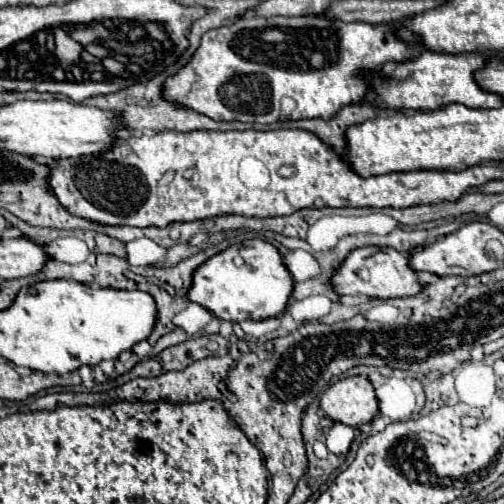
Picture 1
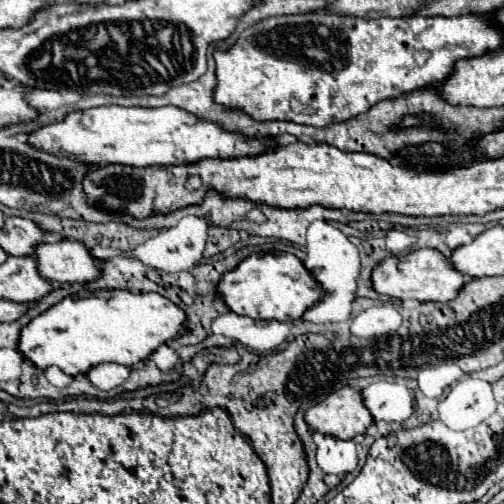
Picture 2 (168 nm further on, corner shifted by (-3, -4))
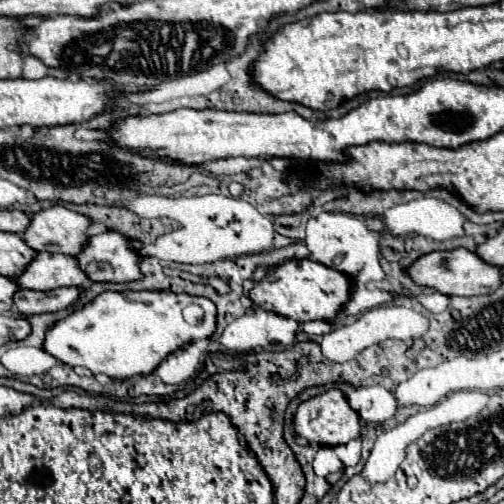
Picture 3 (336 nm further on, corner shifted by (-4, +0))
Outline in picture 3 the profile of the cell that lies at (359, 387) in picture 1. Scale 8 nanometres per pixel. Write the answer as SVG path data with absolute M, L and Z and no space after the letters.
M336 388L302 402L298 406L296 416L294 416L294 432L298 436L306 438L310 444L320 444L320 446L346 444L346 442L358 438L360 430L362 430L360 416L350 408L346 394L342 390L336 390Z

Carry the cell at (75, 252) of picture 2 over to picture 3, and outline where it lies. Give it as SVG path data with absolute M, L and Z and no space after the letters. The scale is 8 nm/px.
M118 232L90 236L90 246L76 256L84 274L92 282L130 282L140 280L140 256L128 246L128 238Z

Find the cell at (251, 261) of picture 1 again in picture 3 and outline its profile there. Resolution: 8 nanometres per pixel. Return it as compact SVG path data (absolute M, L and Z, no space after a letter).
M308 258L298 260L286 260L272 268L260 282L254 284L250 290L250 300L254 306L274 312L286 318L292 318L296 322L306 320L334 320L338 312L342 310L344 302L350 294L350 278L334 268L328 268L324 264L312 262Z

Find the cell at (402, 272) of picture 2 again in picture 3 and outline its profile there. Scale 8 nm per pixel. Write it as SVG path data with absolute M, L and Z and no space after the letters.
M454 248L454 250L424 254L406 268L406 274L414 280L414 284L434 288L446 296L490 294L500 286L500 278L502 278L500 268L486 264L476 252L470 252L466 248Z

